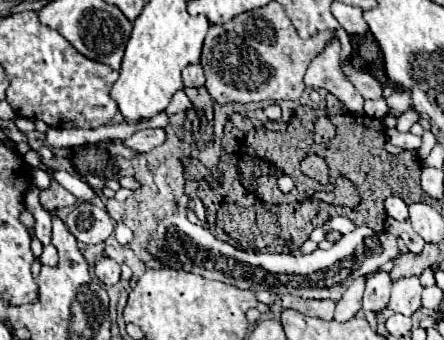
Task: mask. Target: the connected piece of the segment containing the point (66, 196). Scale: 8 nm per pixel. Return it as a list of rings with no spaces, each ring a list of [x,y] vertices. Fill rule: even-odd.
[[[52,181],[52,187],[48,191],[40,191],[40,203],[46,211],[50,209],[62,209],[68,205],[76,203],[76,197],[72,193],[68,193],[64,187],[60,187],[56,181]]]

